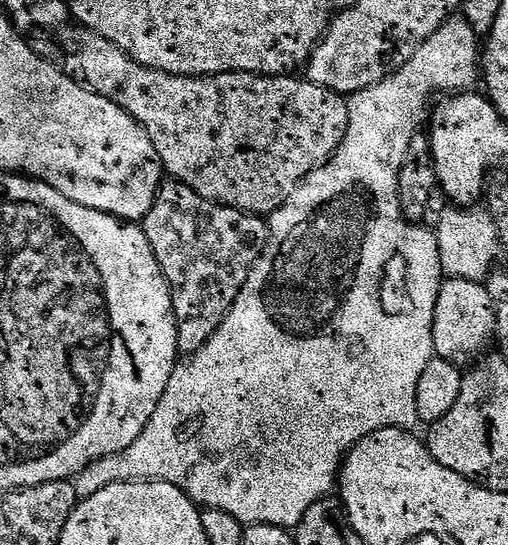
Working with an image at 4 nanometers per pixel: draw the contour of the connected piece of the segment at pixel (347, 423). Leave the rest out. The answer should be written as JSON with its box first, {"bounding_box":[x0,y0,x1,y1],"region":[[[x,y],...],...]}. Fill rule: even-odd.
{"bounding_box":[73,16,480,528],"region":[[[451,16],[441,28],[437,28],[437,32],[433,32],[433,36],[429,36],[429,40],[425,40],[425,44],[421,44],[421,48],[417,48],[413,57],[396,74],[391,74],[385,80],[347,98],[349,128],[345,140],[341,140],[337,152],[326,164],[309,172],[309,176],[301,180],[301,184],[289,196],[289,200],[285,200],[281,208],[269,215],[267,246],[263,255],[253,264],[249,280],[245,280],[221,328],[213,332],[205,348],[176,365],[169,380],[169,388],[165,388],[165,396],[161,396],[149,424],[145,424],[145,432],[141,432],[141,436],[137,436],[137,440],[133,440],[133,444],[129,444],[129,448],[125,448],[120,454],[105,456],[75,475],[73,485],[76,499],[93,496],[101,492],[101,488],[109,488],[109,484],[114,482],[168,482],[181,488],[181,492],[188,494],[196,506],[229,512],[229,516],[233,516],[244,526],[273,524],[294,528],[298,526],[301,516],[305,516],[305,512],[309,512],[309,508],[317,504],[317,500],[328,497],[336,489],[339,469],[343,467],[344,458],[358,442],[365,440],[365,436],[381,432],[385,428],[411,430],[420,425],[417,412],[417,380],[421,380],[421,372],[425,372],[425,368],[435,357],[433,312],[445,275],[441,268],[441,256],[434,229],[427,227],[426,230],[426,225],[407,222],[402,214],[398,200],[398,174],[410,142],[424,129],[428,121],[429,107],[432,105],[431,94],[467,92],[474,87],[471,85],[475,81],[480,81],[480,78],[480,35],[473,32],[466,18]]]}

